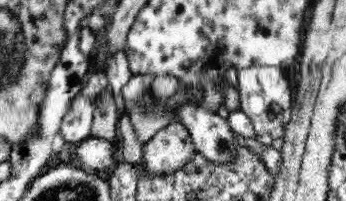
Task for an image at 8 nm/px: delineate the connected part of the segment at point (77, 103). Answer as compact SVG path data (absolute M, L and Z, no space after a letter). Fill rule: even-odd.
M79 94L63 116L60 131L69 143L79 143L91 137L93 127L93 106L87 96Z

